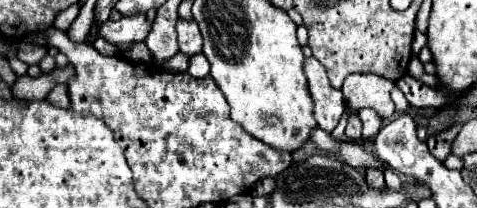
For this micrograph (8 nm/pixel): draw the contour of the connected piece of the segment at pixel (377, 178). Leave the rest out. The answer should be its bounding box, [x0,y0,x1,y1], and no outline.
[365,169,385,189]

